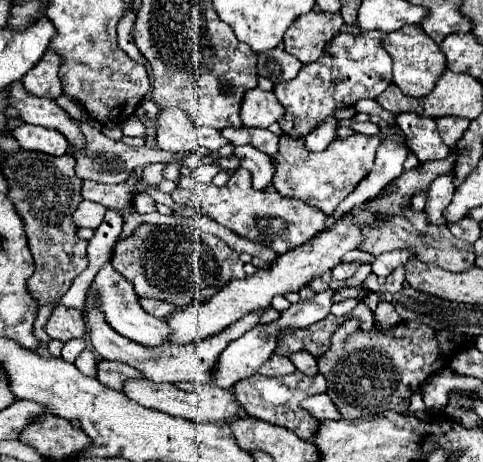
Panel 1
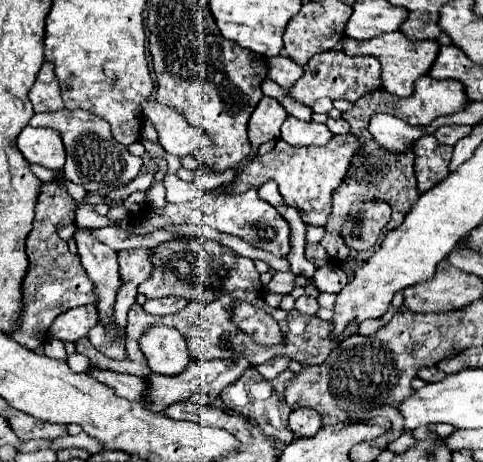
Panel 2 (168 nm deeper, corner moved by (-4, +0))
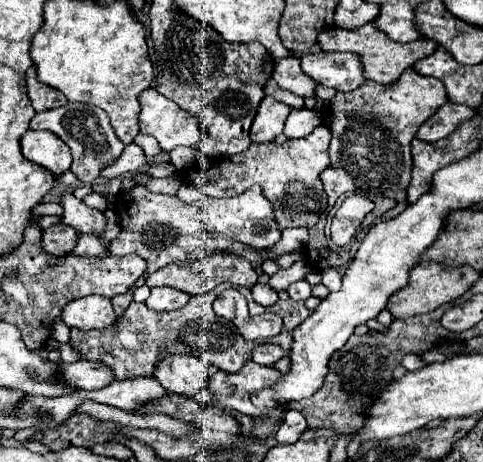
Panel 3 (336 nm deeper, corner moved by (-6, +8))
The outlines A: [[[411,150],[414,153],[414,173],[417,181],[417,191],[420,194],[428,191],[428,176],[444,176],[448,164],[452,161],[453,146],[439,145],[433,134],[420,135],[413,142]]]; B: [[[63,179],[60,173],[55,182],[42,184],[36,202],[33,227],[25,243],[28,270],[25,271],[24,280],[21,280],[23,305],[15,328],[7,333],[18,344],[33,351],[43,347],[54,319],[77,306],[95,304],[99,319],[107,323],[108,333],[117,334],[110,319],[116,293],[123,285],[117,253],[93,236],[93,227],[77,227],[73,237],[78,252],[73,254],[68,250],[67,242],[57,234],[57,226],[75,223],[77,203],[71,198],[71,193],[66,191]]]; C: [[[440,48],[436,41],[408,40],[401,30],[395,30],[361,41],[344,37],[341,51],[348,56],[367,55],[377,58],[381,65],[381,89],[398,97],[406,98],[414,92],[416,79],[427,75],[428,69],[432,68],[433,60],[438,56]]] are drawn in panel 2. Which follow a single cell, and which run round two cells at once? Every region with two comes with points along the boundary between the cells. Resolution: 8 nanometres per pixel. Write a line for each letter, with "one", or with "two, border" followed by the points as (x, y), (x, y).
A: one
B: two, border (77, 253), (83, 270), (94, 286), (97, 298), (95, 303)
C: one

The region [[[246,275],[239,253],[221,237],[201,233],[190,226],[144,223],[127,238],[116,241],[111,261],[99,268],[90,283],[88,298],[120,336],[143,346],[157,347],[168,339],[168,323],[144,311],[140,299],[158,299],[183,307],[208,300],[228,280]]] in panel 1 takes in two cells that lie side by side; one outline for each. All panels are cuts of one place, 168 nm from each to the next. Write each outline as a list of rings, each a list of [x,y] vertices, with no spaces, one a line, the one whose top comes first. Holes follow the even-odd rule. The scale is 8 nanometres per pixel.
[[[140,224],[130,236],[116,241],[110,262],[131,282],[138,298],[158,299],[177,307],[208,300],[228,280],[247,275],[239,253],[221,237],[180,225]]]
[[[112,263],[103,264],[88,289],[88,298],[92,299],[93,307],[101,312],[110,328],[143,346],[157,347],[165,343],[169,336],[168,323],[165,319],[156,318],[140,307],[140,298],[136,296],[130,281],[112,267]]]

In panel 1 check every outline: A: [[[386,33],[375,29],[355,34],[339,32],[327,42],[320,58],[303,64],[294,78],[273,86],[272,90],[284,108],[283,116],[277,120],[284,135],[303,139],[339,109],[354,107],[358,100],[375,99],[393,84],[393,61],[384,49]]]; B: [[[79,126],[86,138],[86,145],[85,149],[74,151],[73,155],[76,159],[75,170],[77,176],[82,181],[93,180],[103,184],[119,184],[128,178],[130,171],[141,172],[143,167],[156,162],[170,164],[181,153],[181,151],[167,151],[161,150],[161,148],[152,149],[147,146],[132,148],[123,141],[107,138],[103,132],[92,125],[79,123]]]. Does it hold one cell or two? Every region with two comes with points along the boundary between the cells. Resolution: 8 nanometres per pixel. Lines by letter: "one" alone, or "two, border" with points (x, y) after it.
A: one
B: one

